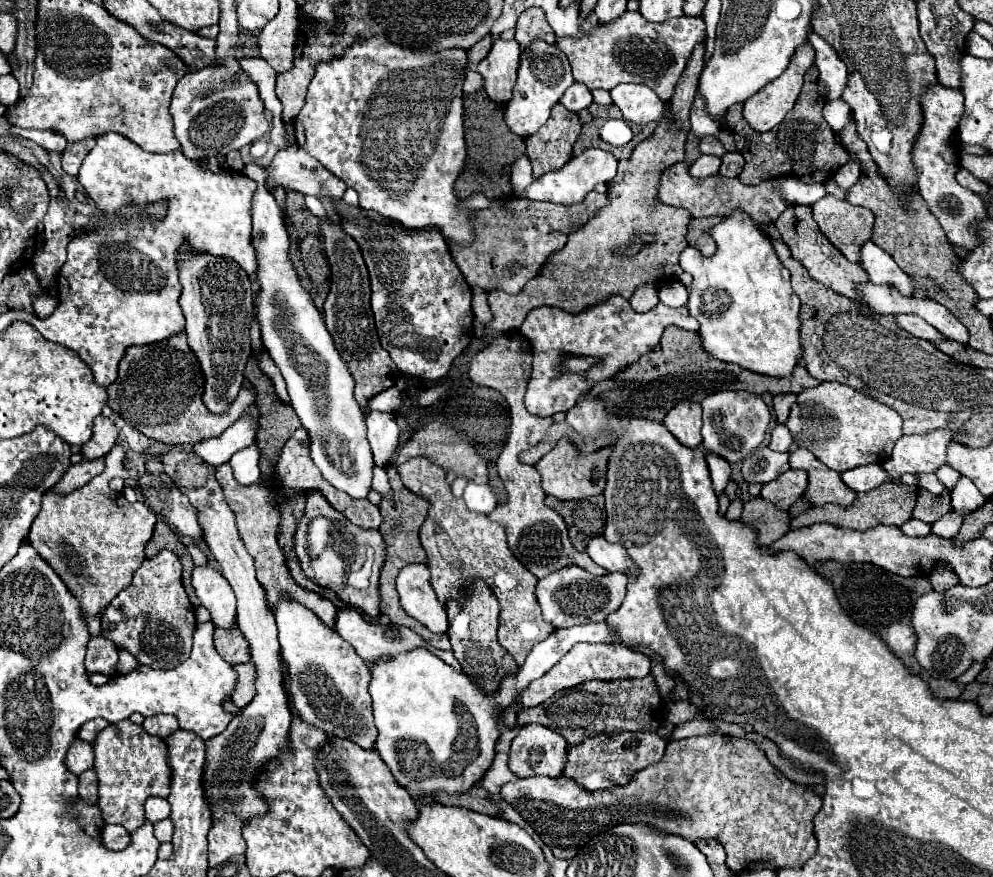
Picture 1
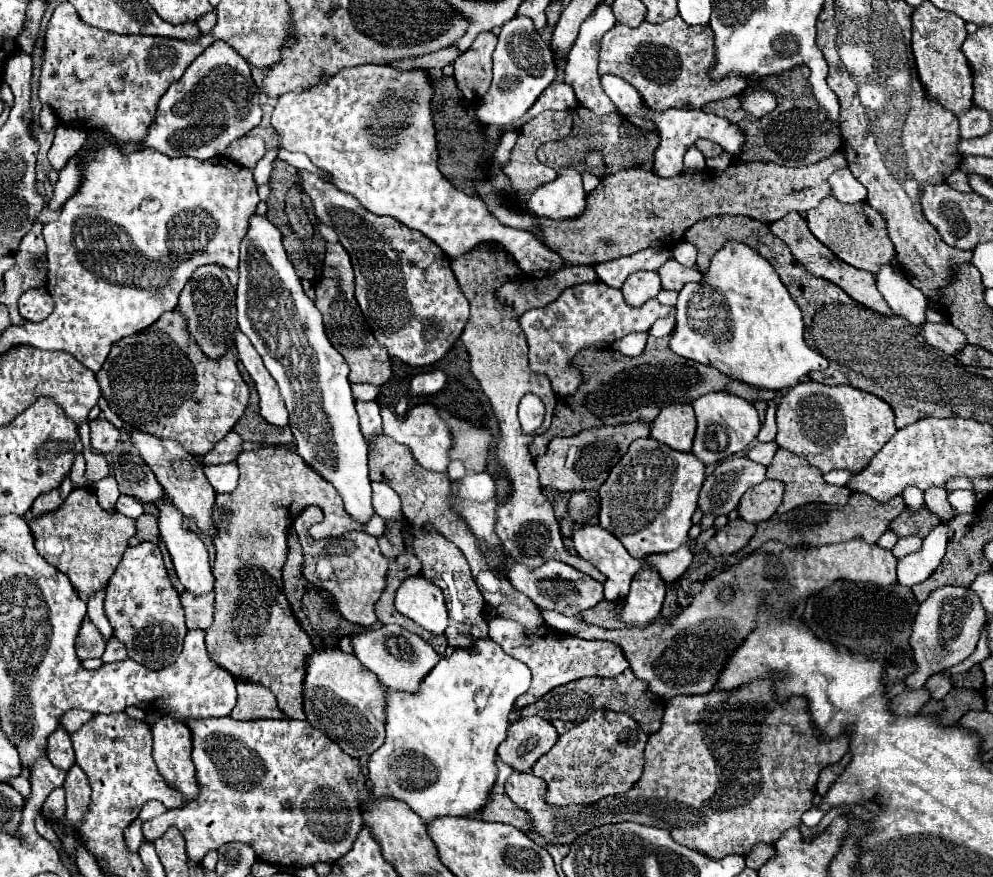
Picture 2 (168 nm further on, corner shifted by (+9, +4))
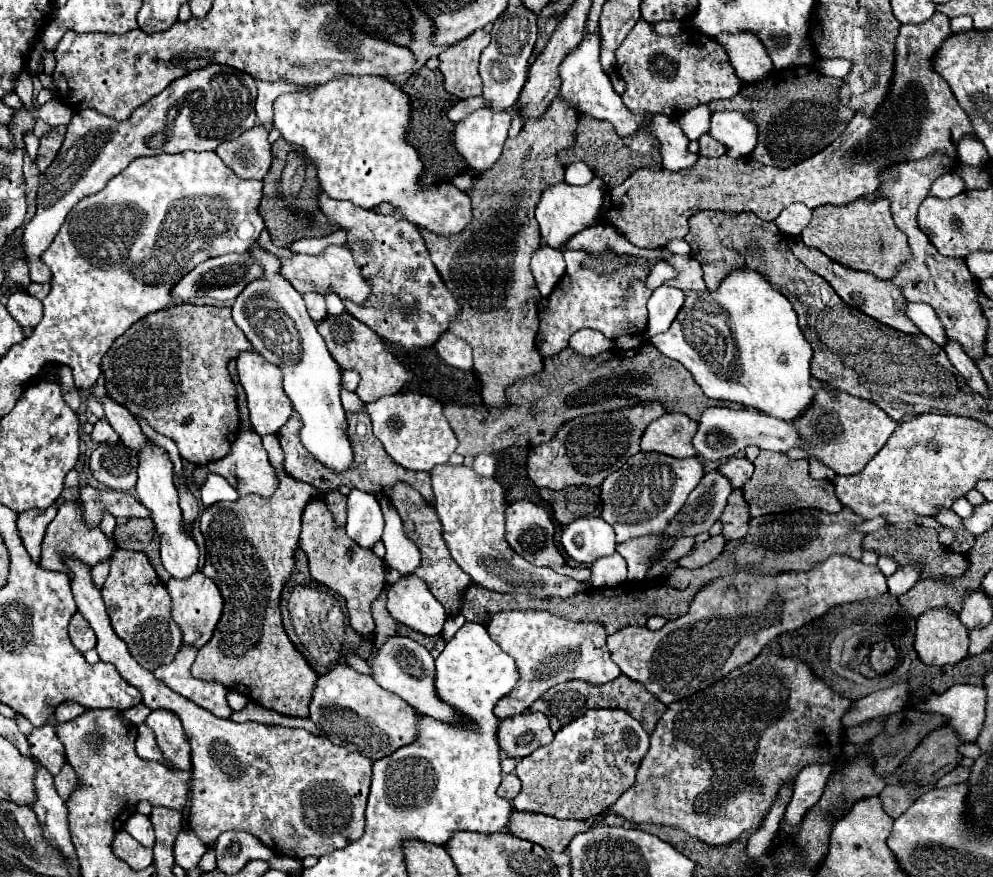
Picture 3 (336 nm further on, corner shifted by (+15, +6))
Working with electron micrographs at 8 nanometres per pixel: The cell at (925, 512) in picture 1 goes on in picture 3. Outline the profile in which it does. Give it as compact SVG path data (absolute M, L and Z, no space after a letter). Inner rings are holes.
M886 526L878 532L870 532L864 538L862 544L864 550L874 550L878 554L890 554L898 560L898 564L910 564L910 562L922 562L924 564L924 572L922 578L958 578L966 572L968 568L968 560L962 554L954 554L954 552L946 552L946 548L938 542L938 534L934 528L924 528L924 526L916 526L910 528L908 532L900 532L898 528Z

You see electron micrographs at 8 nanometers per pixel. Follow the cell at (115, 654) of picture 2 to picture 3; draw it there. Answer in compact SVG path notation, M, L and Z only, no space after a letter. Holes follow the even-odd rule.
M68 560L68 566L74 572L72 594L78 612L96 632L100 660L114 664L120 676L142 692L142 702L150 710L170 710L182 720L192 758L188 820L190 830L206 846L214 844L222 832L236 830L256 836L274 854L302 860L344 848L364 834L364 808L372 774L372 762L366 756L334 746L328 738L314 736L304 728L236 724L172 692L130 656L124 640L112 630L100 590L92 584L90 568L78 560Z

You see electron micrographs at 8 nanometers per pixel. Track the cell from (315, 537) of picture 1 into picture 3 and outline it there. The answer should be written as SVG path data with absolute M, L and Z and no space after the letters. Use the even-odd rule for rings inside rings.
M312 500L302 514L302 532L300 532L300 548L308 556L308 570L310 576L328 586L330 590L338 592L348 606L350 626L362 634L372 638L374 634L374 620L370 614L372 600L382 592L386 586L386 568L384 560L378 558L370 548L360 548L354 540L348 540L344 528L336 528L332 518L326 518L326 506L322 500Z

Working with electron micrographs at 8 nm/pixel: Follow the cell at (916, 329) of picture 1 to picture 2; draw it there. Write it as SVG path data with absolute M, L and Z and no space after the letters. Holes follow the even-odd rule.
M926 322L922 324L922 336L926 338L926 342L930 342L930 346L954 356L958 354L966 344L966 336L954 328L950 322L946 324L932 324L932 322Z

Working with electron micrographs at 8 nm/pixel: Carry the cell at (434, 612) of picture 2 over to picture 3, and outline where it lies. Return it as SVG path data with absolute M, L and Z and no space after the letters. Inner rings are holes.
M414 574L402 576L390 586L386 608L396 622L426 636L440 634L446 620L442 604L432 596L428 584Z

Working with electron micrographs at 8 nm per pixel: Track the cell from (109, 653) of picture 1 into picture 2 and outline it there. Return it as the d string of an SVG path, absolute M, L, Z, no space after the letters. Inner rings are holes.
M84 622L78 632L78 640L76 640L78 658L80 660L100 658L104 654L104 646L106 646L106 640L100 634L100 630L92 622Z

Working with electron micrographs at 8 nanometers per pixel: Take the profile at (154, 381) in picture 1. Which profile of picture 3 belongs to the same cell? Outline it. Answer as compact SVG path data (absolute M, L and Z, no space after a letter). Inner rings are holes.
M190 304L168 306L138 320L114 340L114 344L102 358L106 392L108 398L128 408L132 416L144 418L156 432L172 438L184 460L202 466L212 460L224 458L230 452L230 444L238 436L236 386L226 366L228 360L236 358L242 350L252 350L252 346L246 340L244 332L234 324L230 308Z

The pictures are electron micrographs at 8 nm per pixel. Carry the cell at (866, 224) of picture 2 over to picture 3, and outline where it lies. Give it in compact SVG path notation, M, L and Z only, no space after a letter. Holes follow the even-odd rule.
M884 198L876 200L856 200L844 206L824 204L812 210L810 224L802 230L802 242L818 248L828 258L848 266L852 270L864 270L878 278L890 280L896 272L896 266L908 260L908 240L902 234L890 214L890 202Z

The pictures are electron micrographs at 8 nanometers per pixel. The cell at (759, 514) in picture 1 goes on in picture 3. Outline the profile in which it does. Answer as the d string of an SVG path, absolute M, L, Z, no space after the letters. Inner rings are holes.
M722 534L712 536L712 538L708 538L702 544L694 544L694 548L686 556L682 556L678 562L684 568L700 568L700 566L712 562L716 556L720 556L720 552L724 550L726 542L728 540L724 540Z

